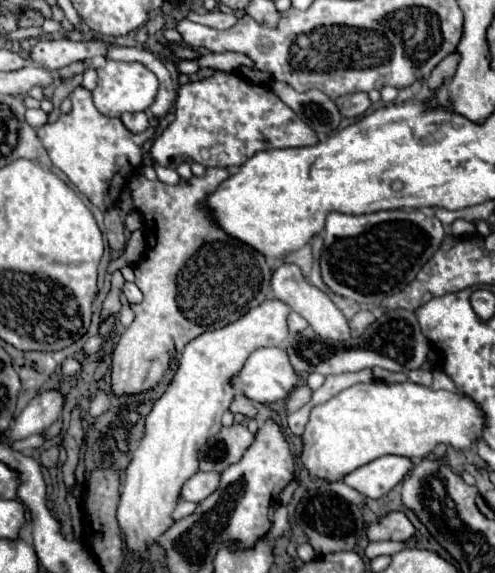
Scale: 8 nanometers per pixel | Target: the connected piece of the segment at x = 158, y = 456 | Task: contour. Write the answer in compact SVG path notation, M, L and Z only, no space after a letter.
M278 298L264 300L234 324L204 332L186 344L174 378L146 416L144 438L132 452L132 460L124 472L126 478L118 504L118 524L124 530L130 552L138 554L146 550L146 546L156 542L156 538L174 522L170 514L180 502L180 488L198 472L200 446L222 428L222 414L234 398L234 388L230 388L234 372L242 368L256 348L280 346L288 336L288 312L290 308L286 302Z

